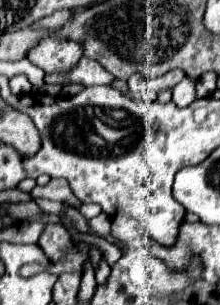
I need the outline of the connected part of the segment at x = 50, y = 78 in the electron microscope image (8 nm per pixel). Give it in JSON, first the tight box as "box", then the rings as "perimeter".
{"box":[45,57,113,85],"perimeter":[[[83,57],[69,73],[57,73],[57,75],[45,75],[47,85],[69,85],[69,83],[83,83],[83,85],[109,85],[113,81],[113,75],[109,75],[105,69],[99,67],[97,61]]]}

